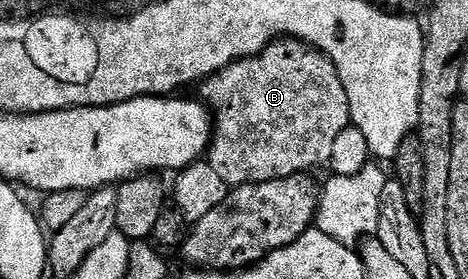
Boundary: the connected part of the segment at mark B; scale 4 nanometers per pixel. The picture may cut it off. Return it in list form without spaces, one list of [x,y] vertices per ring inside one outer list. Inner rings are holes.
[[[275,39],[258,55],[236,59],[231,65],[209,76],[200,87],[200,98],[212,104],[215,111],[217,106],[218,111],[207,162],[218,171],[223,181],[229,183],[230,188],[241,187],[244,183],[262,183],[275,181],[279,177],[313,173],[316,167],[324,168],[335,150],[339,133],[351,126],[349,94],[339,69],[325,52],[302,39]]]

